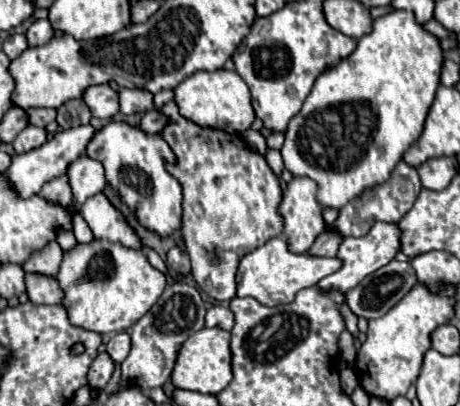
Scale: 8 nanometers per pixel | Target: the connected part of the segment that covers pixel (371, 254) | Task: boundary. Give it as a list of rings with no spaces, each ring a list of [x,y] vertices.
[[[376,221],[370,231],[362,237],[346,237],[340,245],[340,251],[338,251],[338,257],[342,259],[342,269],[338,269],[336,273],[324,277],[324,281],[320,281],[318,285],[322,289],[340,289],[340,291],[350,291],[352,287],[356,287],[366,275],[378,271],[380,267],[388,265],[390,261],[396,259],[396,255],[400,253],[402,245],[400,245],[400,227],[398,223],[386,223],[386,221]]]

